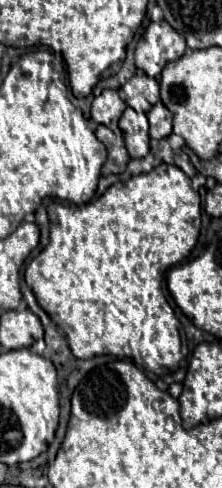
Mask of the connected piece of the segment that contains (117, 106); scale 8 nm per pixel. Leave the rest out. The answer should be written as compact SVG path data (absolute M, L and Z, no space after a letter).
M102 90L102 94L96 96L92 102L92 120L112 128L114 132L120 132L118 120L124 110L126 110L126 104L122 102L116 90Z

